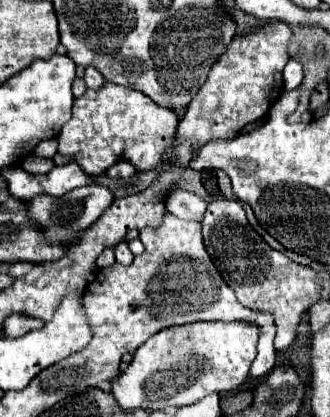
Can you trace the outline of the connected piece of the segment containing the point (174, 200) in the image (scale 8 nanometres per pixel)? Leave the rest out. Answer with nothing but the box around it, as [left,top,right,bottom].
[165,189,207,221]

